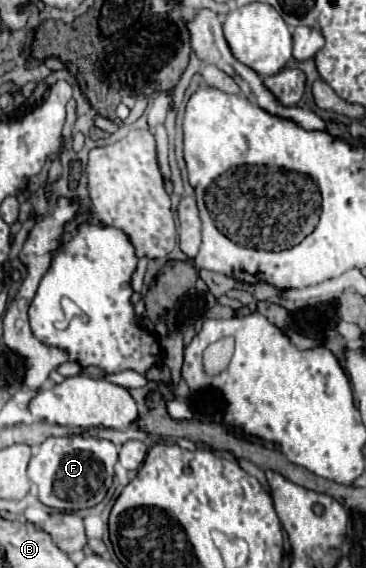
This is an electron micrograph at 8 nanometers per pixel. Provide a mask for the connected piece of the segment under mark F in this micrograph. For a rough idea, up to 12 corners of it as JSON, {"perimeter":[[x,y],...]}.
{"perimeter":[[58,436],[28,464],[38,500],[96,506],[112,486],[110,440]]}

